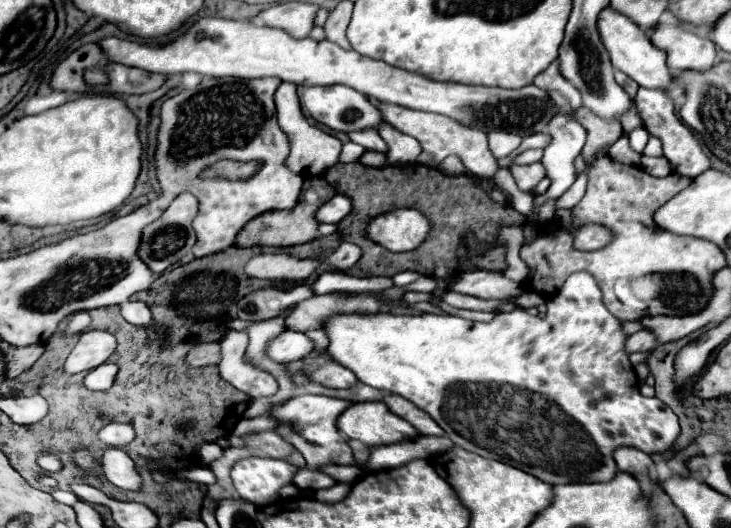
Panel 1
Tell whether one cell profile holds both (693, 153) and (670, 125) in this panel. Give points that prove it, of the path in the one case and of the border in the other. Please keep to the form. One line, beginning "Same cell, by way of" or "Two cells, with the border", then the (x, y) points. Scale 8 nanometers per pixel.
Same cell, by way of (695, 149)

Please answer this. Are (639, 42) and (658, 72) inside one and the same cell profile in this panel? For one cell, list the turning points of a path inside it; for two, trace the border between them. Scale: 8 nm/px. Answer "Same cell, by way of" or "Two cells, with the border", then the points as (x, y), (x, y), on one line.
Same cell, by way of (644, 61)

